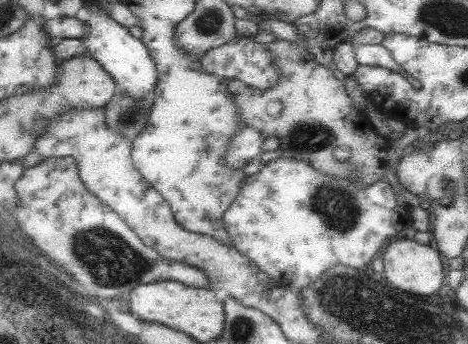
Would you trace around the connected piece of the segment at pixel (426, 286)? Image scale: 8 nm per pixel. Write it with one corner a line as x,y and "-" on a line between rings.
393,239
380,251
379,255
383,262
384,280
404,292
416,292
416,294
432,294
442,286
444,270
442,260
436,249
429,245
417,243
414,240

